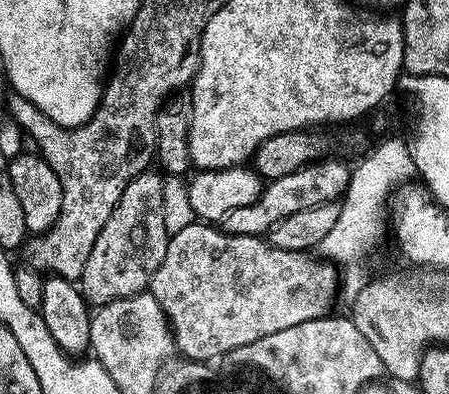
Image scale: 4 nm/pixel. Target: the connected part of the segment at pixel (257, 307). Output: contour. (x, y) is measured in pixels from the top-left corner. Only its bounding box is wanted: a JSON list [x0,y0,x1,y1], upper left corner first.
[153,220,336,363]

